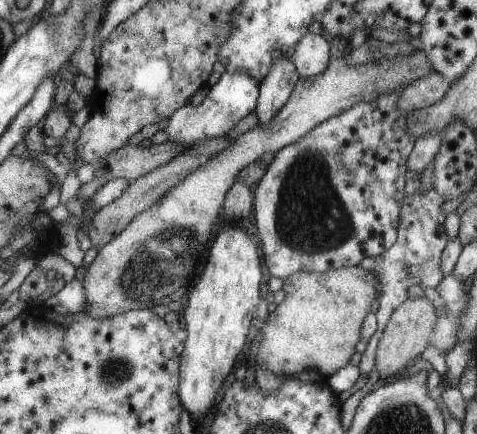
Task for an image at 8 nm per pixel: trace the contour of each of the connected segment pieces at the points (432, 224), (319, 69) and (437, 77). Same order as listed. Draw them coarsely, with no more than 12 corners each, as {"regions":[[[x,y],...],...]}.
{"regions":[[[436,188],[404,199],[394,246],[376,257],[382,294],[377,329],[359,363],[375,365],[390,315],[414,284],[442,280],[446,196]],[[308,31],[292,54],[302,78],[322,74],[331,46]],[[439,72],[402,89],[399,109],[412,114],[444,98],[450,81]]]}

